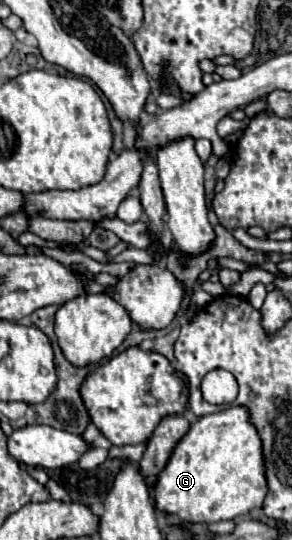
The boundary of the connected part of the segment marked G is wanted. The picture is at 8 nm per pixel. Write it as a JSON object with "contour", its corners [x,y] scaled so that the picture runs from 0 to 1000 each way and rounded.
{"contour":[[[788,752],[767,763],[678,774],[596,826],[575,859],[521,900],[521,919],[534,944],[603,952],[630,967],[795,963],[890,941],[911,919],[897,822],[856,789],[842,756]]]}

